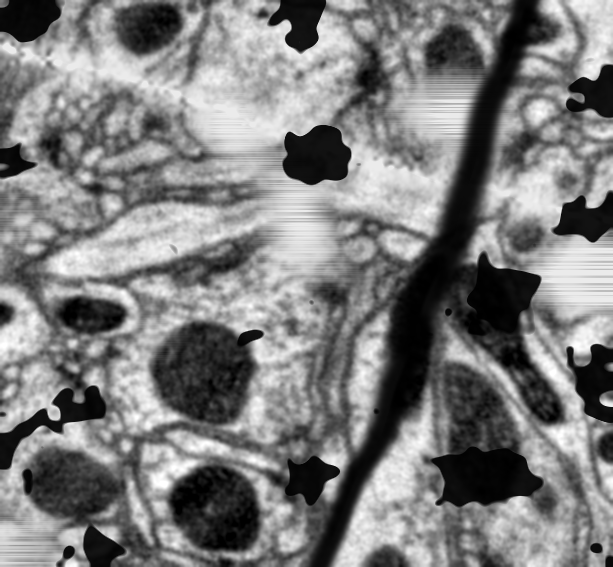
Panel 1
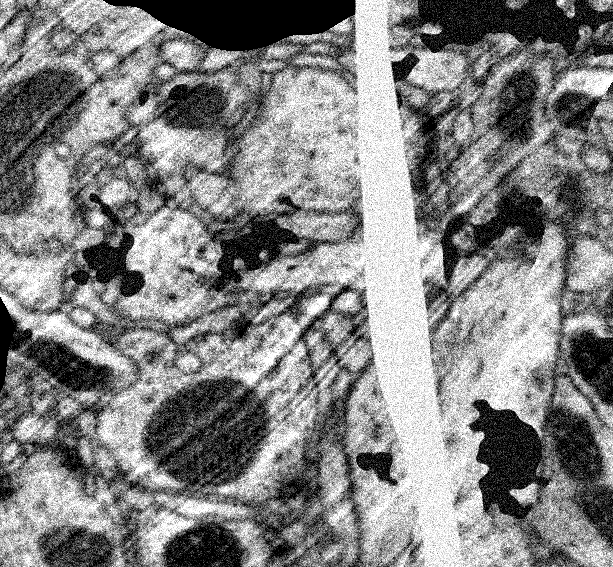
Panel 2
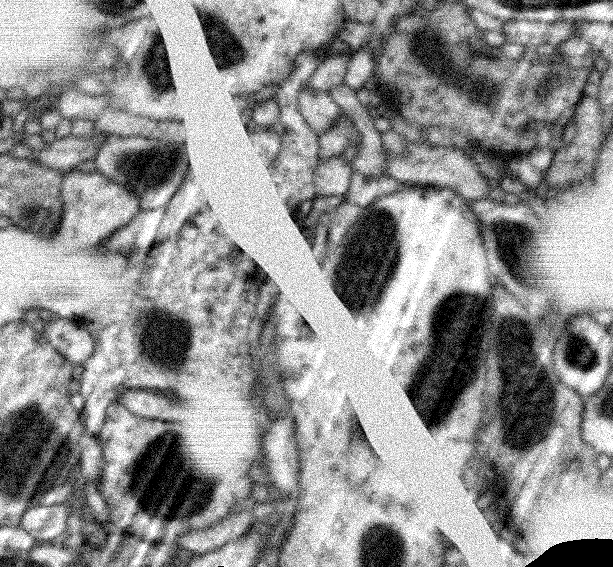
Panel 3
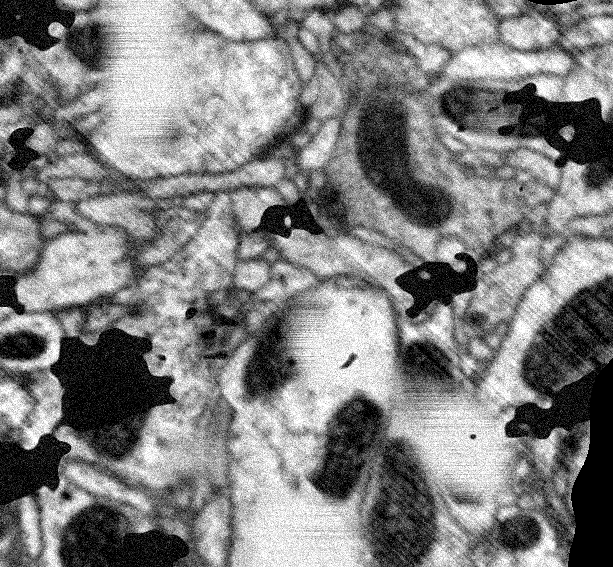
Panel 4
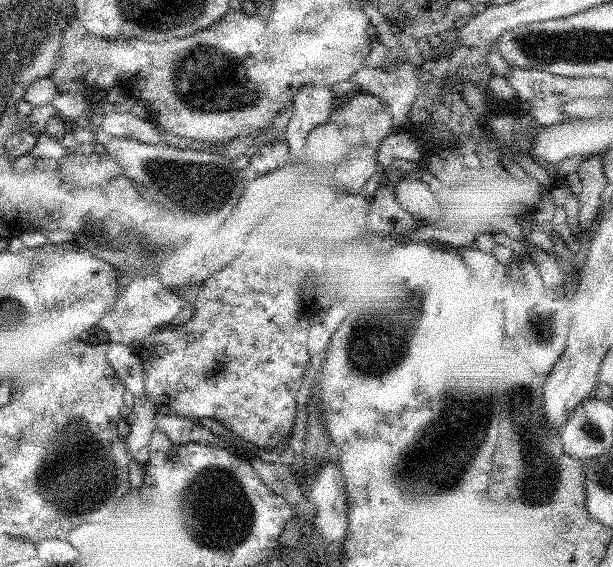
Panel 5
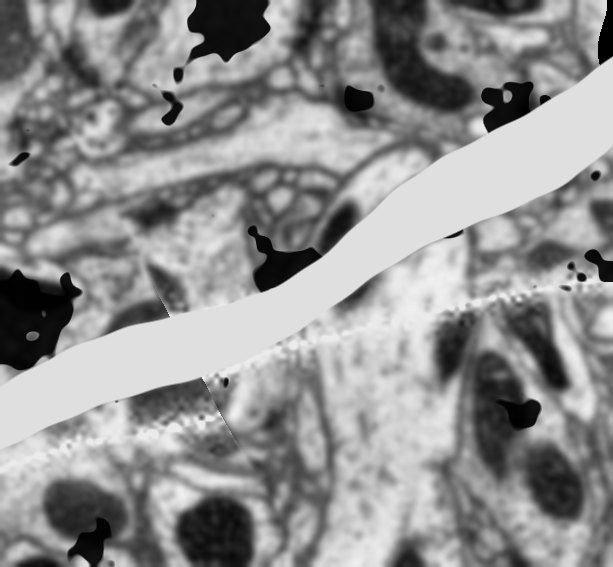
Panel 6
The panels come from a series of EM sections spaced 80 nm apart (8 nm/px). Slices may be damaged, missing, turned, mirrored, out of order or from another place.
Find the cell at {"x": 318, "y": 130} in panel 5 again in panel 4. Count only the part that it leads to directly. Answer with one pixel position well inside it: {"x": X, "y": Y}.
{"x": 300, "y": 241}

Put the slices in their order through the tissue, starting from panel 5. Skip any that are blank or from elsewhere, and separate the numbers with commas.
5, 3, 4, 1, 6, 2

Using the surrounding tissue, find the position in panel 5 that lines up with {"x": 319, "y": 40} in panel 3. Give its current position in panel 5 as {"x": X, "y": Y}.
{"x": 338, "y": 80}

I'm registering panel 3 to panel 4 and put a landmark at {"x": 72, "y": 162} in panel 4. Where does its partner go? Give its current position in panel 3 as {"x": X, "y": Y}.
{"x": 101, "y": 115}

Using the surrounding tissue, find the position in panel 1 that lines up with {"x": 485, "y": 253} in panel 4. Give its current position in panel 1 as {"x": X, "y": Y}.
{"x": 499, "y": 169}

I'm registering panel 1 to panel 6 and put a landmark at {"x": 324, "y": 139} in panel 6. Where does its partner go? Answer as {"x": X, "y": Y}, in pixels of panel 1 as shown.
{"x": 405, "y": 195}

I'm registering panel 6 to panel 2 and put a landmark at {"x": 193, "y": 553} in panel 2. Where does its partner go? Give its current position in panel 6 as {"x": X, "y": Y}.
{"x": 205, "y": 521}

